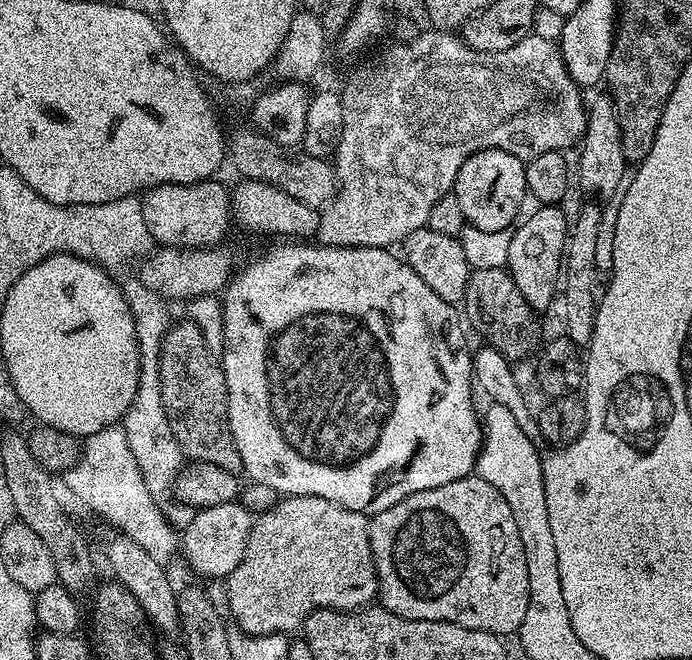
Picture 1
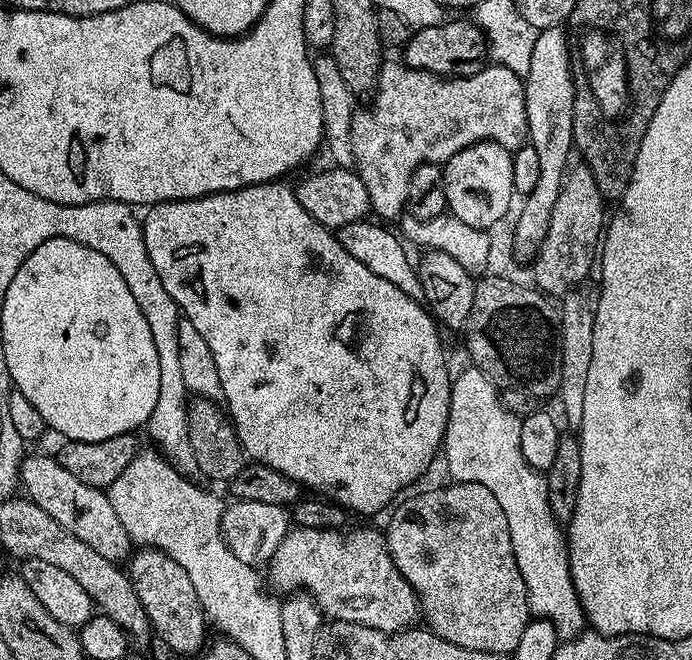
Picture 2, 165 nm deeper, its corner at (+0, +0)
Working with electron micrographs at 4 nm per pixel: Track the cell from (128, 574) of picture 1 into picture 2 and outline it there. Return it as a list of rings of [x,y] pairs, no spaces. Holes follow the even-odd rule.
[[[25,455],[20,462],[19,483],[28,491],[25,492],[27,499],[34,501],[42,510],[46,510],[46,514],[50,514],[50,518],[54,518],[58,526],[70,530],[74,538],[86,542],[90,550],[102,554],[102,558],[113,562],[124,562],[129,559],[134,541],[126,534],[126,526],[122,526],[114,506],[110,506],[107,491],[74,478],[74,475],[64,470],[51,455]]]

